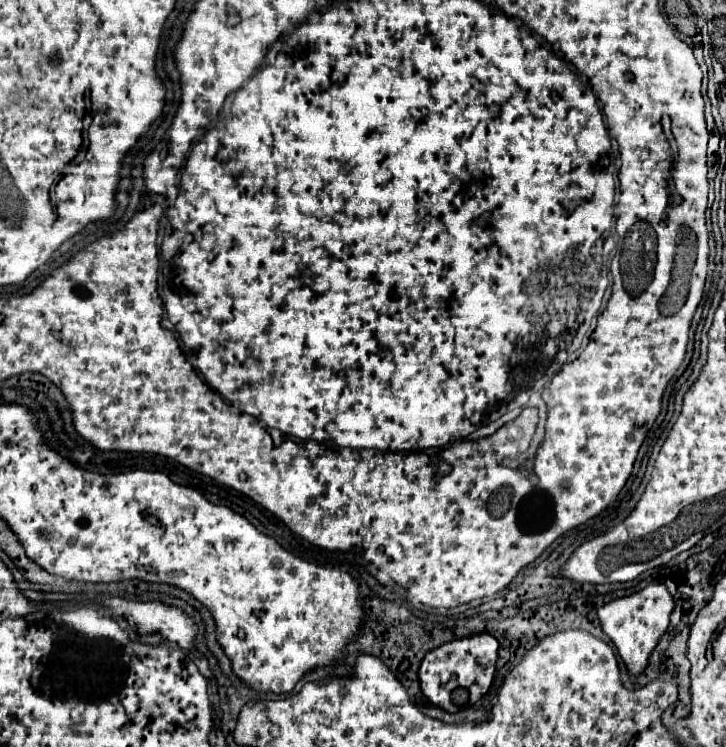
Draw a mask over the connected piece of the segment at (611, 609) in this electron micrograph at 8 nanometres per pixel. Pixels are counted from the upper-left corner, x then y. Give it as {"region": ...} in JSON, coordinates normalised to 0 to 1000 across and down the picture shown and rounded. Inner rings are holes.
{"region":[[[894,782],[891,787],[886,787],[869,798],[858,798],[844,806],[836,806],[833,811],[828,811],[822,817],[831,846],[847,862],[855,884],[861,886],[861,892],[872,908],[877,908],[891,894],[894,876],[899,873],[908,854],[921,841],[921,822],[927,819],[927,814],[930,814],[930,806],[927,806],[927,798],[921,795],[921,790],[913,782]]]}

